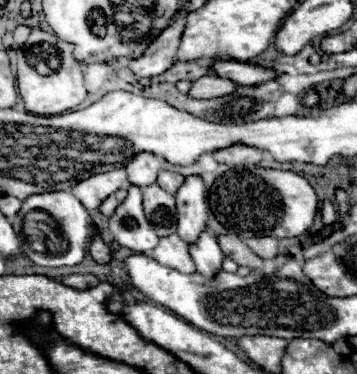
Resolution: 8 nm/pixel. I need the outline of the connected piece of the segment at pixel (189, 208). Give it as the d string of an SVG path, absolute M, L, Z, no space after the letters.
M188 175L174 197L178 209L178 235L186 243L192 243L192 239L196 239L196 235L206 229L208 197L202 177Z

